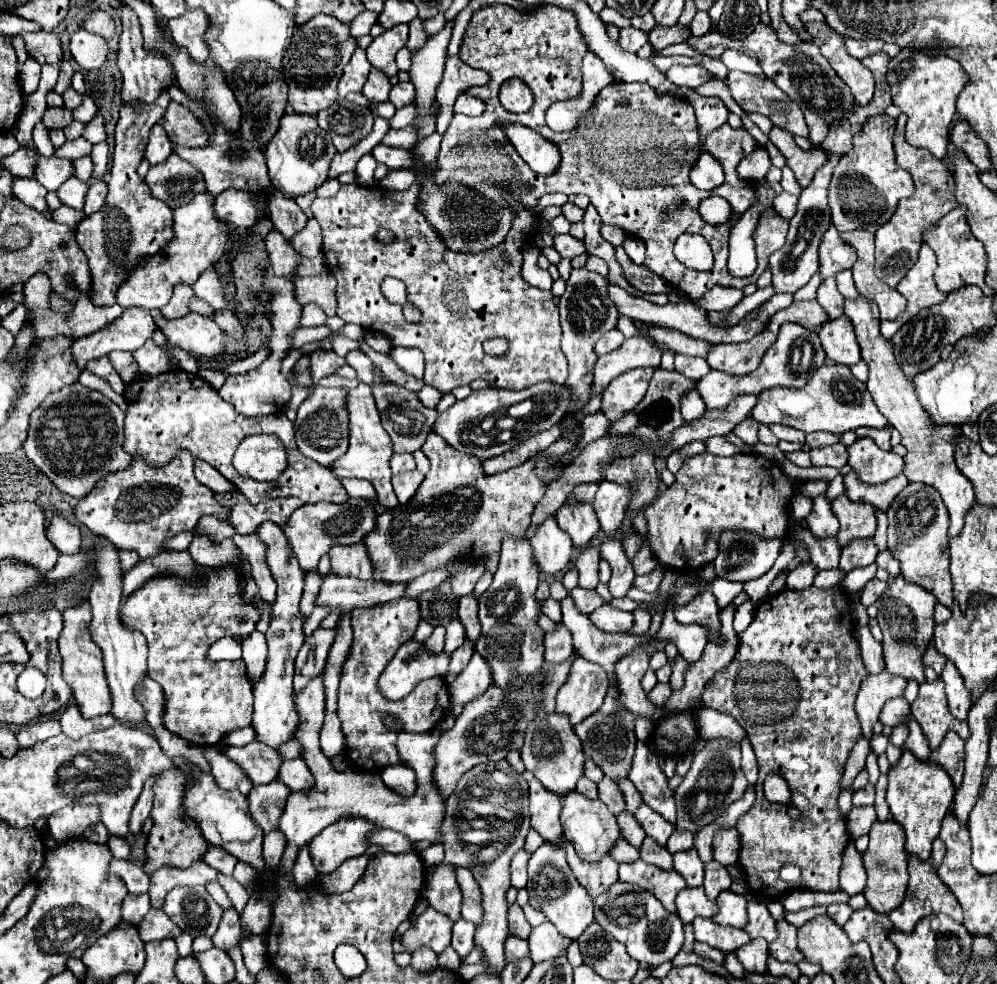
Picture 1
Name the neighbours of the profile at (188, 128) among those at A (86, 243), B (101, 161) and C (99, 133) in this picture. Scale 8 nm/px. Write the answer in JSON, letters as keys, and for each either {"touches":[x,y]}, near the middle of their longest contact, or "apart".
{"A":{"touches":[165,111]},"B":"apart","C":"apart"}

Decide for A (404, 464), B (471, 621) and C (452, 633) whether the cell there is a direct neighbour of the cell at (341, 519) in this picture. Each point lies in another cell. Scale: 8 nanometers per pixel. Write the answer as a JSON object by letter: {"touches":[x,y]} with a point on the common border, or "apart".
{"A":"apart","B":"apart","C":"apart"}

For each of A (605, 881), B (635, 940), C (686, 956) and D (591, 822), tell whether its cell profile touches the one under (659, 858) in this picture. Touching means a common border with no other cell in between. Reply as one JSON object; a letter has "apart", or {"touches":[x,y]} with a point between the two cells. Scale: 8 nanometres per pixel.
{"A":"apart","B":"apart","C":"apart","D":"apart"}

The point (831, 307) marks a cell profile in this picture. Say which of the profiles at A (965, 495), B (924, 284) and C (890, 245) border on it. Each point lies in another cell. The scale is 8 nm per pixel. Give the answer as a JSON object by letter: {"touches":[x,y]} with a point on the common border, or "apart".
{"A":{"touches":[843,306]},"B":"apart","C":"apart"}

